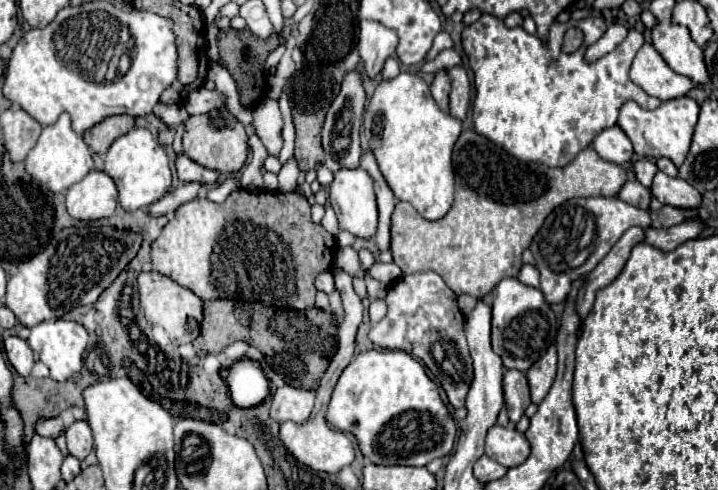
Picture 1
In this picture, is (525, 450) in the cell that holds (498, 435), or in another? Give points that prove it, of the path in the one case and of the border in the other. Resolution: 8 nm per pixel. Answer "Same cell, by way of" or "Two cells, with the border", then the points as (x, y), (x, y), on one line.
Same cell, by way of (496, 440)

